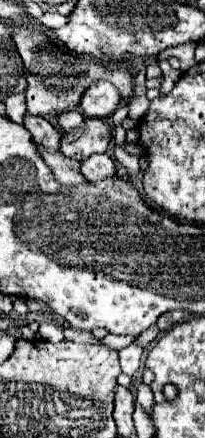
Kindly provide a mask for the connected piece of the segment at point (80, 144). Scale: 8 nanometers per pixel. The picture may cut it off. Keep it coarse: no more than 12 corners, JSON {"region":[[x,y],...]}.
{"region":[[86,118],[82,130],[64,134],[60,152],[86,160],[106,152],[110,126]]}

